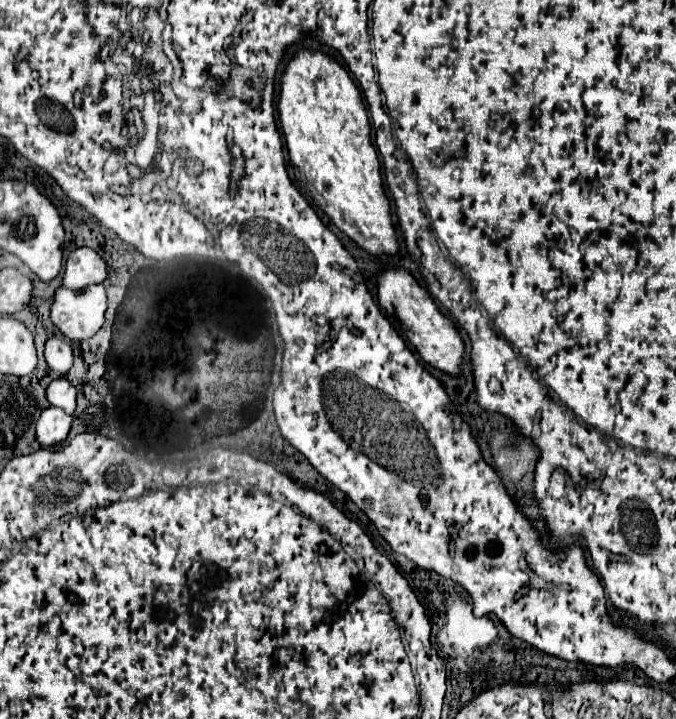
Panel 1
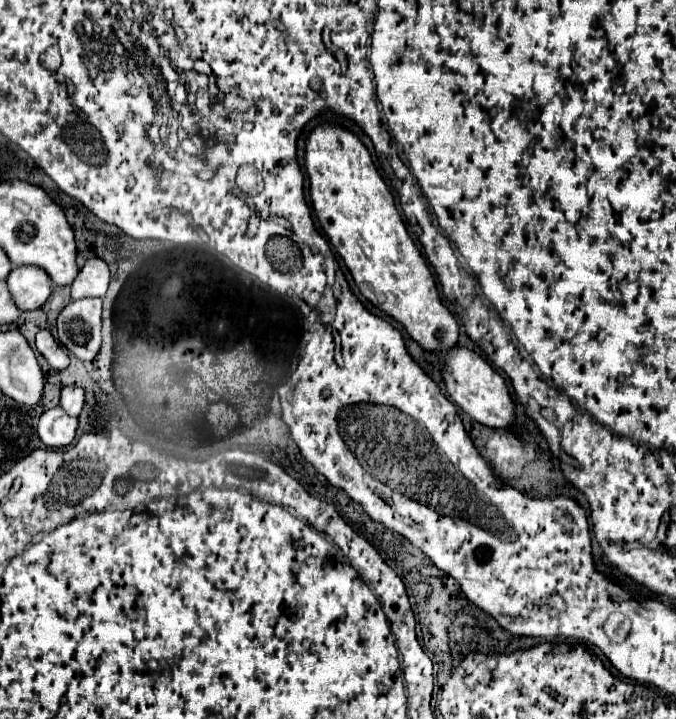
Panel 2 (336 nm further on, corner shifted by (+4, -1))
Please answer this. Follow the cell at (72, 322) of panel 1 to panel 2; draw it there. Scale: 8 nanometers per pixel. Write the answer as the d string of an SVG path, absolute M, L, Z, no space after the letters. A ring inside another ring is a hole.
M78 299L58 315L60 343L82 361L94 359L100 351L100 311L102 299Z

